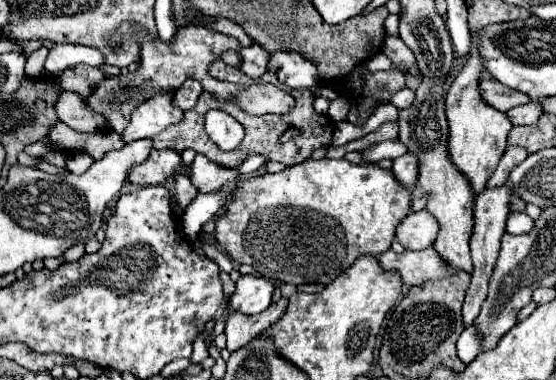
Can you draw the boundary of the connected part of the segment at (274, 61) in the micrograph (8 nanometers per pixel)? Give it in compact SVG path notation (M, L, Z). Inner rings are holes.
M272 53L270 71L290 89L310 89L318 83L316 67L300 53Z

